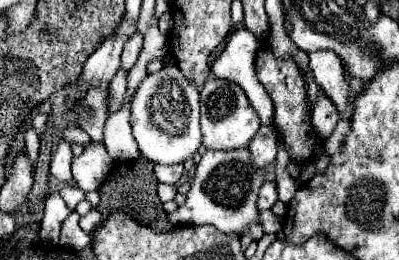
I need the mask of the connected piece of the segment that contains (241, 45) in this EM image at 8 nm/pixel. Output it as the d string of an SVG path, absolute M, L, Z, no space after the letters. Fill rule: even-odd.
M239 27L239 29L235 29L235 31L229 35L227 45L225 45L223 53L217 57L217 61L213 63L211 71L213 71L215 77L231 79L231 81L235 81L237 85L241 85L243 91L245 91L247 97L249 97L251 107L259 113L261 123L263 123L263 125L273 125L273 103L271 103L271 99L269 99L269 93L265 91L265 87L263 87L263 85L259 83L259 79L257 79L257 65L255 65L255 61L257 61L257 49L259 49L259 47L261 47L261 41L259 41L253 33L249 33L245 27Z

